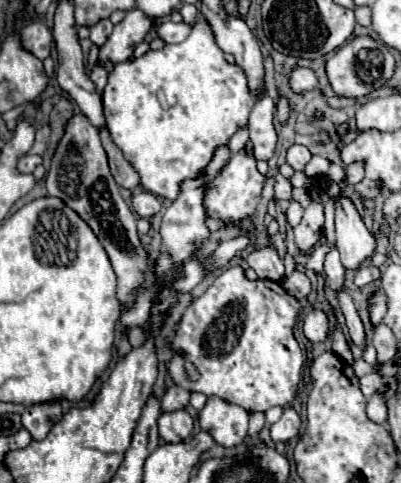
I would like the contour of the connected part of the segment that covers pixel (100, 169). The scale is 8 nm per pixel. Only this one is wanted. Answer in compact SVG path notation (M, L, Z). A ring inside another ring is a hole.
M74 114L68 120L64 128L64 136L58 142L58 148L54 152L54 158L48 170L46 188L50 196L64 200L96 232L118 276L118 298L126 306L132 306L134 290L140 286L142 274L148 268L148 254L136 232L136 216L132 214L128 204L122 200L118 184L114 182L110 174L108 158L100 144L100 132L98 128L90 124L90 120L84 114Z

